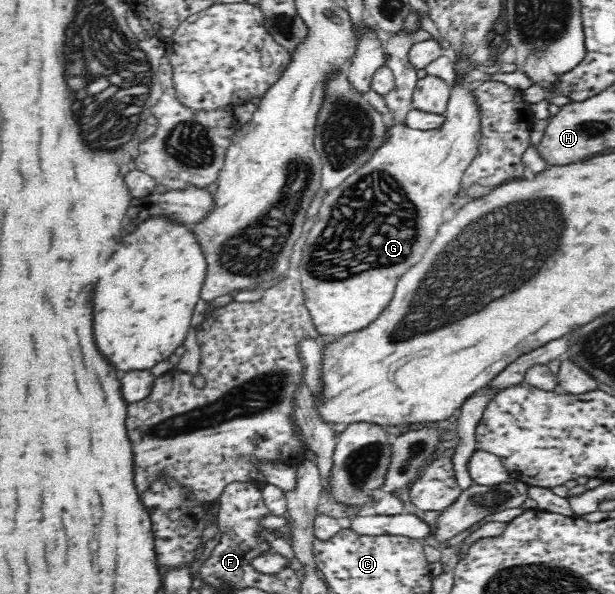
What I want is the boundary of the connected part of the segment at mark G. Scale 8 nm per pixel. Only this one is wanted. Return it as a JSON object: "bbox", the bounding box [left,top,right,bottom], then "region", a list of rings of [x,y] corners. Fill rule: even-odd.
{"bbox":[299,84,481,337],"region":[[[457,84],[443,125],[429,131],[414,130],[386,117],[381,147],[365,161],[367,165],[323,199],[299,261],[304,304],[323,337],[339,337],[367,327],[393,299],[399,277],[423,259],[443,223],[443,211],[460,194],[464,173],[477,155],[481,126],[475,101],[471,90]],[[383,177],[387,177],[387,193],[383,193]]]}

